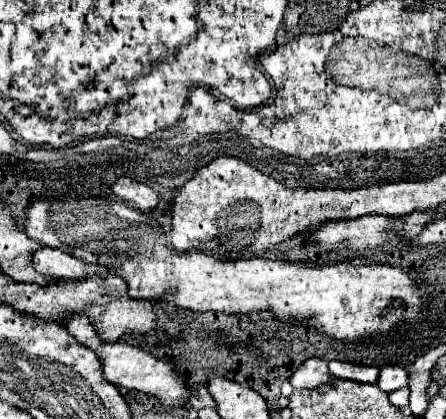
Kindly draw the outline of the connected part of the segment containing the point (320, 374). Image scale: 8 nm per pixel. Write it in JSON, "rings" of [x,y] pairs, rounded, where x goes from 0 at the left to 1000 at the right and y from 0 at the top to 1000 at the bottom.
{"rings":[[[693,854],[684,859],[661,893],[648,902],[657,926],[711,926],[729,912],[738,912],[742,893],[733,878],[733,859],[724,854]]]}

